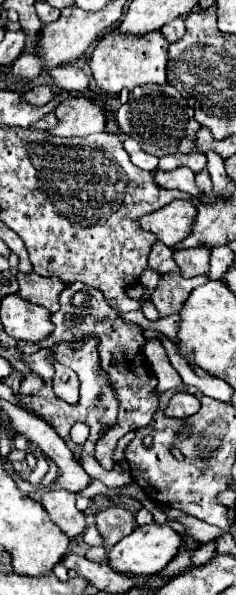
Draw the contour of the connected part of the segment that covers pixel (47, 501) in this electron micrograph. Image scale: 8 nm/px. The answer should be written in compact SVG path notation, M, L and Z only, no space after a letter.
M49 491L43 497L43 509L49 513L51 521L69 537L77 537L85 529L85 515L75 507L75 495L69 491Z

